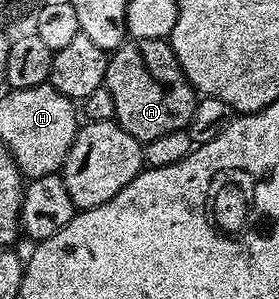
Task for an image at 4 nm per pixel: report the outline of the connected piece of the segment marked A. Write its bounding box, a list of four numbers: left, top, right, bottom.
[104,39,199,142]

